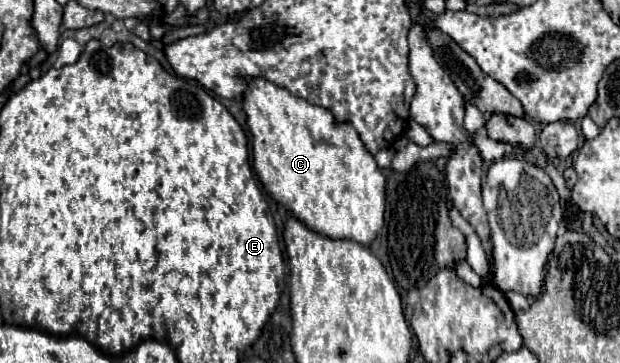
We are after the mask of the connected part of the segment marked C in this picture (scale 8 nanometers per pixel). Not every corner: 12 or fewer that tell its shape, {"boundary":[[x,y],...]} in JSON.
{"boundary":[[259,76],[241,100],[267,192],[371,244],[385,176],[357,130]]}

